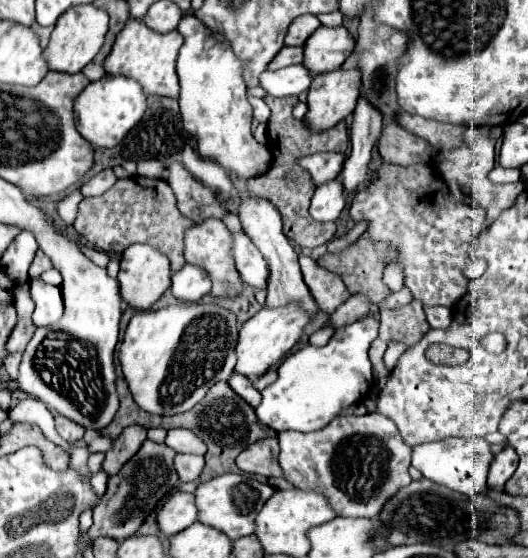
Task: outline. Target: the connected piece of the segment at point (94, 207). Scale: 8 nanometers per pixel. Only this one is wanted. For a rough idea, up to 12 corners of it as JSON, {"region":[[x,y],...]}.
{"region":[[159,178],[117,180],[73,224],[103,252],[151,244],[185,264],[193,226]]}

